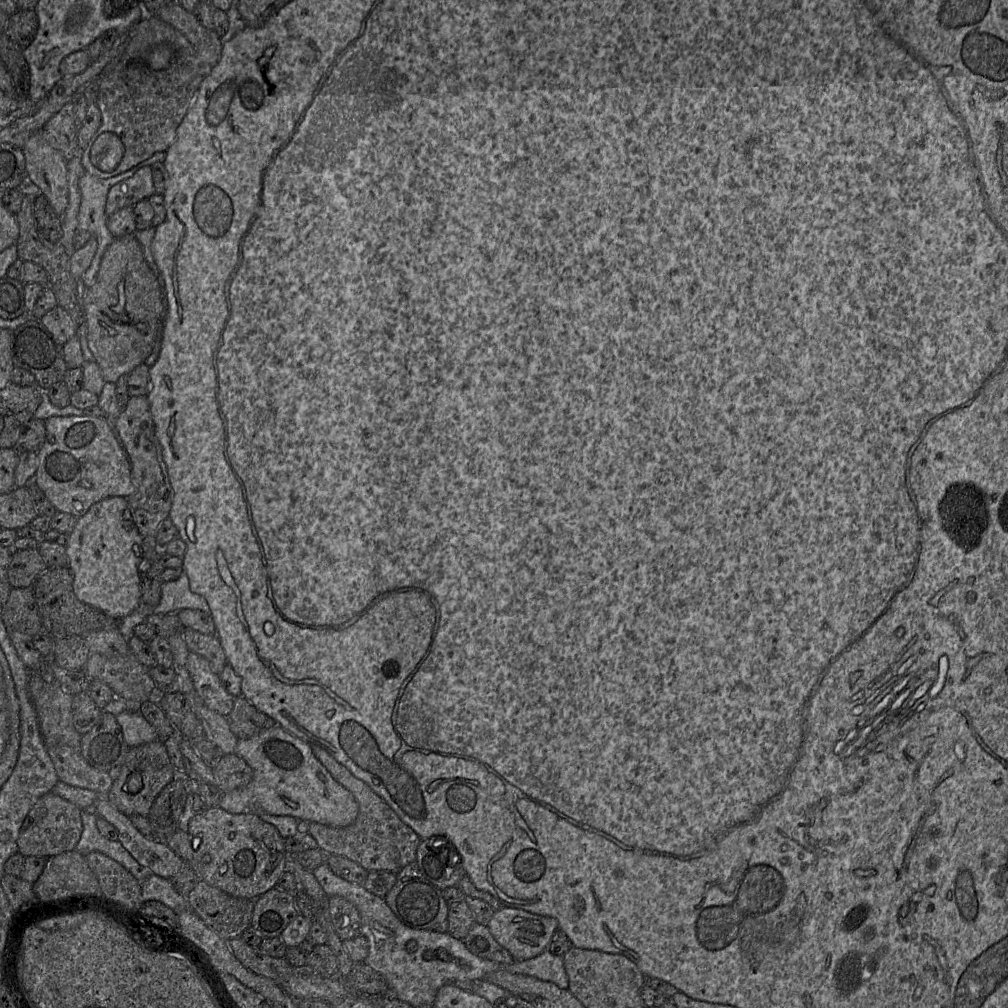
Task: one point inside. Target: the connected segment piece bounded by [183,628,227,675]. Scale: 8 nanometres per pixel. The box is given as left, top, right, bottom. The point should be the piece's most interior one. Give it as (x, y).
(208, 646)

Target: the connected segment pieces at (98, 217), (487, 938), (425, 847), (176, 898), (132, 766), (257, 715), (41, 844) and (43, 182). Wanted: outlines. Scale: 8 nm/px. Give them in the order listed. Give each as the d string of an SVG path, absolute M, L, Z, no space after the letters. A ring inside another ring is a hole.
M156 152L150 158L138 163L131 169L123 173L120 173L116 176L113 176L111 178L100 179L98 177L90 175L87 172L85 172L80 177L78 181L78 186L81 194L81 204L78 213L78 226L84 230L89 231L92 234L92 236L96 238L98 242L97 251L92 259L92 262L88 267L88 269L83 273L83 275L80 278L87 288L94 284L103 254L114 239L114 237L111 235L111 233L107 228L106 221L108 217L105 214L106 199L110 188L115 184L133 176L138 169L145 166L151 166L156 162L163 163L164 160L165 160L165 152Z
M475 923L464 939L467 949L474 955L501 964L512 964L514 958L492 936L488 927Z
M432 837L429 839L421 839L417 852L416 863L421 874L435 887L440 890L452 886L458 886L461 879L466 875L466 872L459 860L459 854L457 860L453 860L454 850L450 847L446 839L441 837Z
M152 873L141 881L142 902L157 900L171 908L177 915L185 909L190 909L187 897L178 893L170 879Z
M157 739L152 742L129 747L121 764L119 776L113 780L106 797L122 813L129 817L132 815L147 817L160 791L178 774L163 741Z
M243 696L234 699L232 711L226 716L231 731L238 739L248 739L276 726L276 721L257 710Z
M50 792L42 796L26 816L18 838L19 852L24 857L53 857L74 850L81 837L82 810L74 803Z
M42 132L32 134L22 151L26 177L39 188L54 212L63 216L68 205L67 159L46 142Z

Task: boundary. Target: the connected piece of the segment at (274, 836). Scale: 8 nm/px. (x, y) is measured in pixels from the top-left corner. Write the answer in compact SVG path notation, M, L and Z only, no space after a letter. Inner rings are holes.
M219 806L207 807L204 811L196 812L190 819L188 833L193 837L194 853L193 860L186 863L195 869L199 879L229 895L256 900L268 890L276 887L279 878L286 870L288 853L284 846L284 839L274 825L262 820L255 812L232 814Z

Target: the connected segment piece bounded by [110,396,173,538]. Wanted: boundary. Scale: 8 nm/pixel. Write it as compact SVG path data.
M131 396L118 417L110 420L124 447L132 468L135 491L127 499L128 512L143 538L154 537L163 520L169 517L173 490L162 450L155 435L154 422L147 396Z

